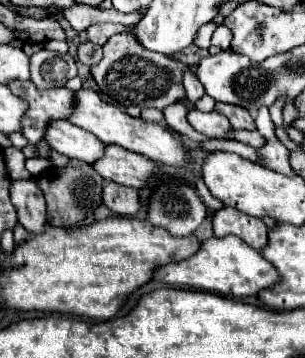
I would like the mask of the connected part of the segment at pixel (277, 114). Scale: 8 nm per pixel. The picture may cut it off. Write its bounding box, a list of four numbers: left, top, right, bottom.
[269,95,289,125]

